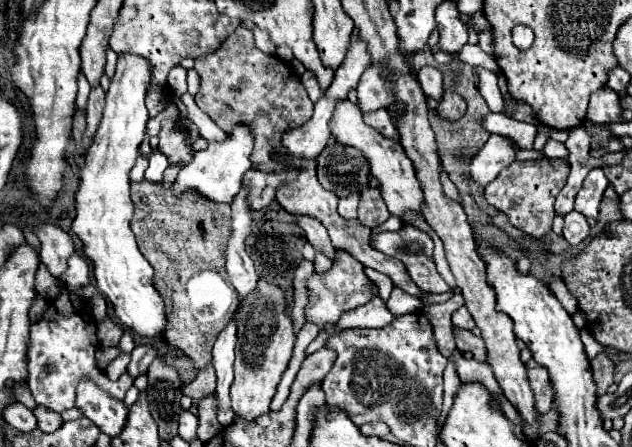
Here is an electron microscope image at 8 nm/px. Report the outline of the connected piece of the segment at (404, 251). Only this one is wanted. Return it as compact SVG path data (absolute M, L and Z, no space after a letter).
M407 225L395 233L381 233L371 239L371 245L391 257L397 257L405 263L411 279L429 293L451 293L455 291L445 283L445 279L437 273L433 263L433 239L429 233Z

